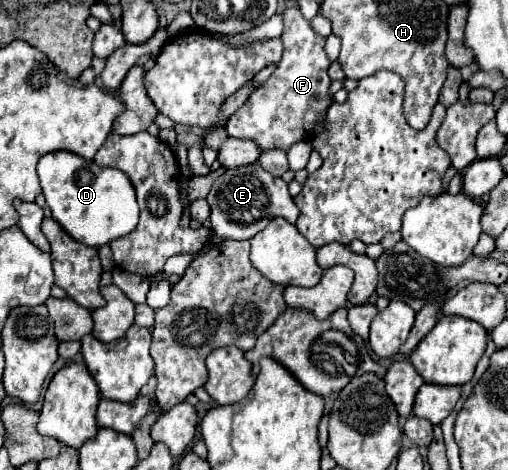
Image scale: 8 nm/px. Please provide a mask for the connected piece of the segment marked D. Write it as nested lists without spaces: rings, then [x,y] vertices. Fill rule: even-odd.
[[[50,152],[38,162],[38,178],[52,218],[78,242],[100,248],[120,236],[130,234],[138,224],[138,204],[128,174],[116,168],[96,166],[72,152]]]

